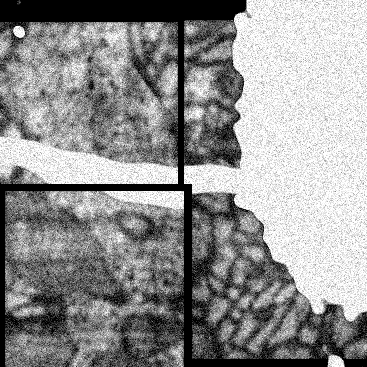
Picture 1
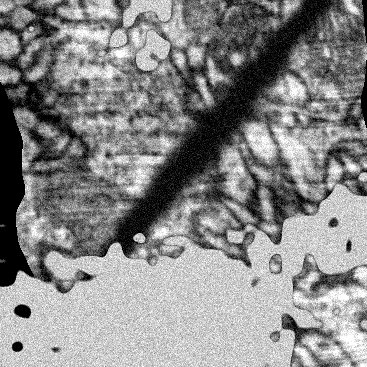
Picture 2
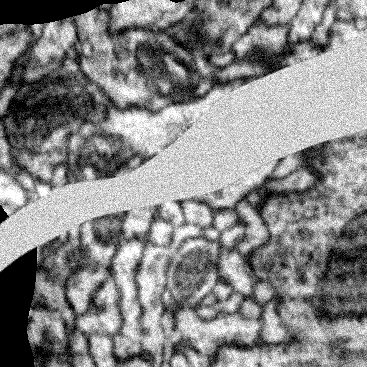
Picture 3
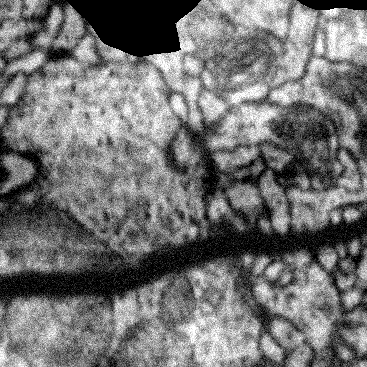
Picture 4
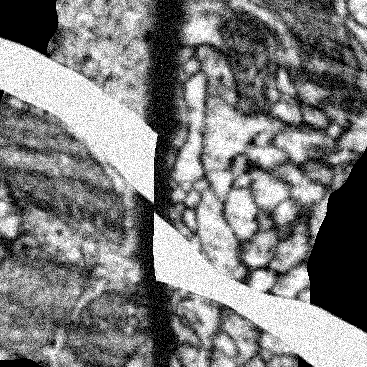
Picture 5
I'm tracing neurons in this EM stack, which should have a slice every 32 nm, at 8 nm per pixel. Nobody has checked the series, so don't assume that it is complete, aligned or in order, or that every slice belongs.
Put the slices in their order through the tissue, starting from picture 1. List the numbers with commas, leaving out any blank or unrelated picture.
1, 2, 4, 5, 3

